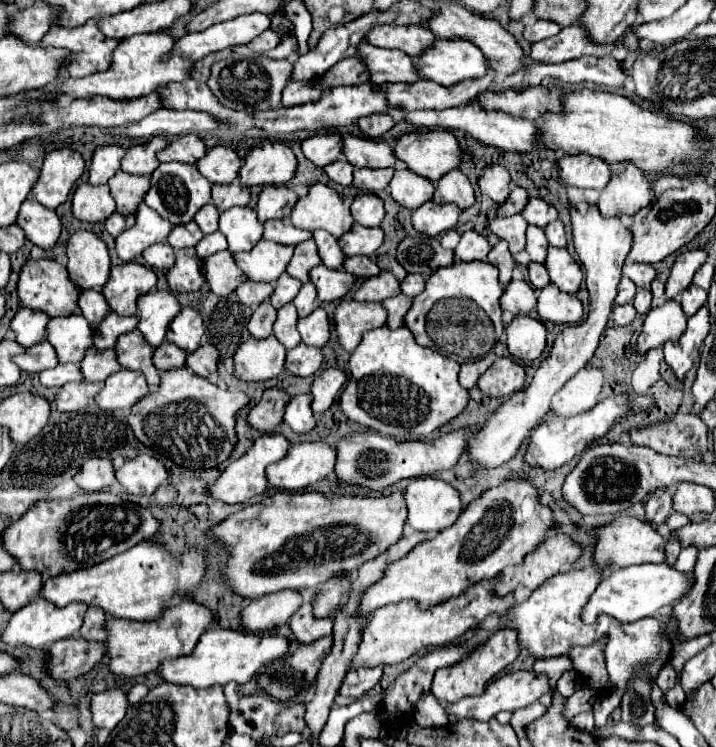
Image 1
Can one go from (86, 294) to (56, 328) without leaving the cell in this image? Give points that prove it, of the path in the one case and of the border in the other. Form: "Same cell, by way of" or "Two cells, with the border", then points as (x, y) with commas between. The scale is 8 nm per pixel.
Two cells, with the border (77, 311), (81, 313), (81, 315), (83, 315), (83, 317), (85, 317), (85, 319), (95, 328)

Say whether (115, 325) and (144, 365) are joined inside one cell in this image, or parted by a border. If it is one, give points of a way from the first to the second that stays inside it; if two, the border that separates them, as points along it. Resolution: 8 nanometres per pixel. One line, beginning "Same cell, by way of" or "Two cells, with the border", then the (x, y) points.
Two cells, with the border (114, 349), (116, 342), (118, 341), (118, 338), (122, 336), (122, 334), (130, 333), (131, 331), (134, 331), (137, 328)

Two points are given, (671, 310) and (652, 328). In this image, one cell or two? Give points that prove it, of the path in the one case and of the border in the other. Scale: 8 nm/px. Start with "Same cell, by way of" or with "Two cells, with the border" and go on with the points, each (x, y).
Same cell, by way of (661, 319)

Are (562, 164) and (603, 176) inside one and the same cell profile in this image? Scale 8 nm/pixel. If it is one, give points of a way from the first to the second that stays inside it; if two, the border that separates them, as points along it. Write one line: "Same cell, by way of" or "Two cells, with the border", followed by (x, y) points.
Same cell, by way of (581, 178)

